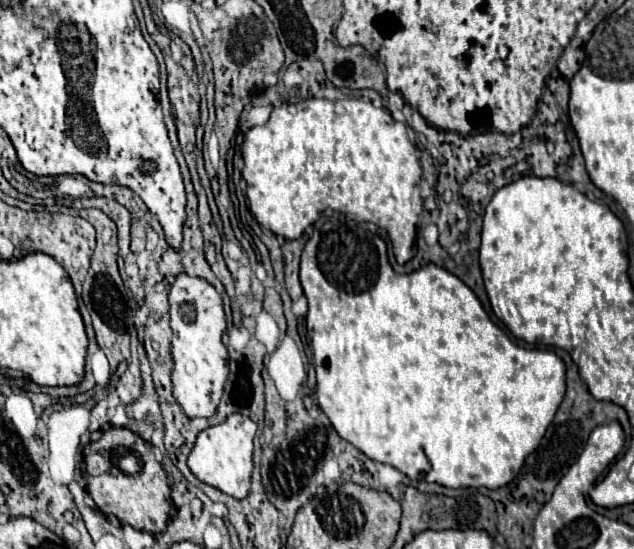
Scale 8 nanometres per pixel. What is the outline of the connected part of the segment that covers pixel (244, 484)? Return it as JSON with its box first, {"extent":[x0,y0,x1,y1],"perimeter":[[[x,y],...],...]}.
{"extent":[188,413,256,499],"perimeter":[[[232,413],[224,423],[204,429],[194,449],[188,457],[190,471],[204,483],[220,489],[222,493],[234,499],[246,499],[250,493],[250,475],[252,475],[252,441],[256,435],[256,423],[240,413]]]}

